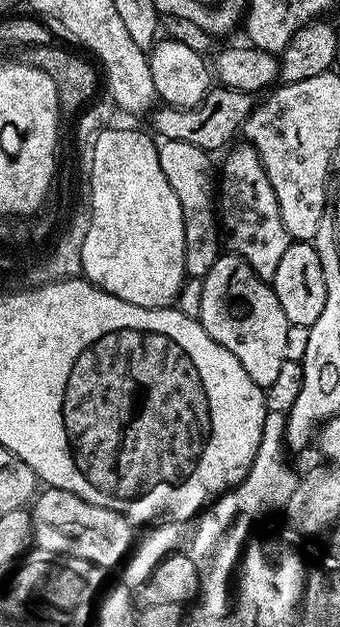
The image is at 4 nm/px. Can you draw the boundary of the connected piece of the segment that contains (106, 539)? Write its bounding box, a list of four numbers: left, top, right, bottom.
[30,487,134,570]

